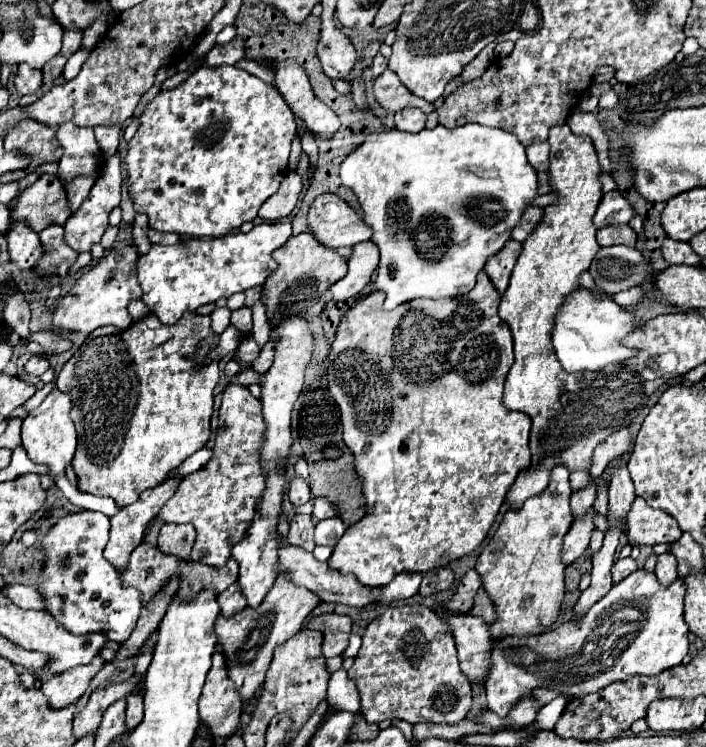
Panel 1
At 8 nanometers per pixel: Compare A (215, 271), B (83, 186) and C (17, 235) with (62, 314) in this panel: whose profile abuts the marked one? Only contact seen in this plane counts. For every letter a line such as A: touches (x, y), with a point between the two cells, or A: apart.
A: touches (136, 277)
B: apart
C: apart

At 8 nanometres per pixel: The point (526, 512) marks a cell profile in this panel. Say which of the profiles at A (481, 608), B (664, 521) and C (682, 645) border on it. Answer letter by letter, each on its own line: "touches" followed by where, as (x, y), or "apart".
A: touches (494, 604)
B: apart
C: touches (517, 635)

